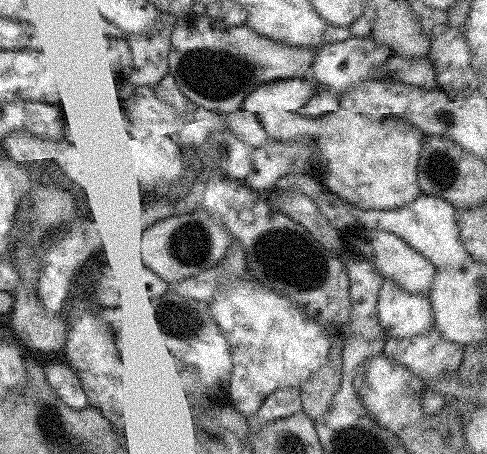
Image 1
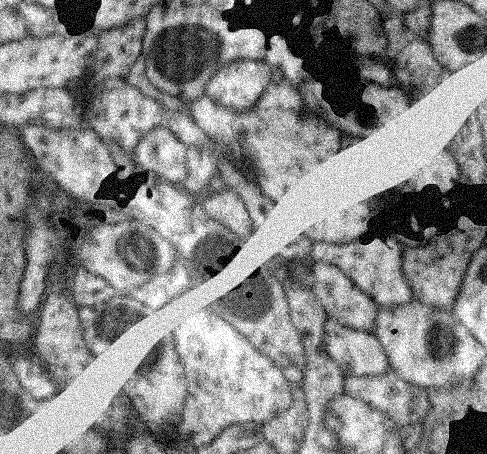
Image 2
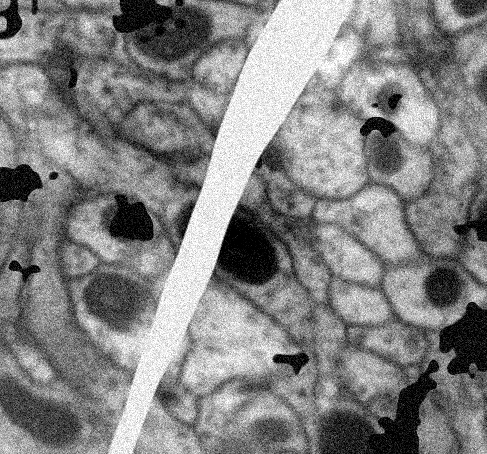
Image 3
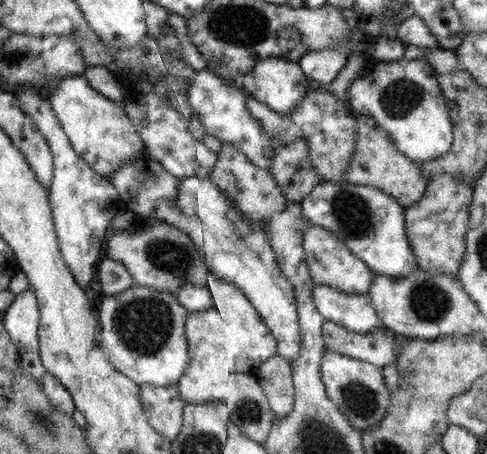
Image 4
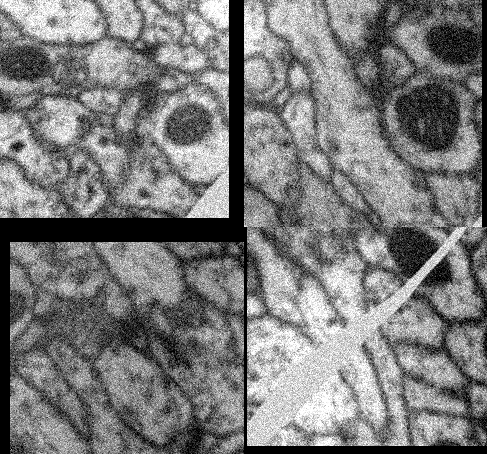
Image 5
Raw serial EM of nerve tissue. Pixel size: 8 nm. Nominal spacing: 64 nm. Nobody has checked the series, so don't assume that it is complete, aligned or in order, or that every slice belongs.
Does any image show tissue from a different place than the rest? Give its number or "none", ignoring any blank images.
none

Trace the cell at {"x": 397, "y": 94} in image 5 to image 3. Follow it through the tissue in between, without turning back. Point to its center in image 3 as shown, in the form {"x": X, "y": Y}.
{"x": 114, "y": 308}

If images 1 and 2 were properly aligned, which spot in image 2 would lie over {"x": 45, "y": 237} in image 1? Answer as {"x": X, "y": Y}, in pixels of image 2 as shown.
{"x": 24, "y": 232}

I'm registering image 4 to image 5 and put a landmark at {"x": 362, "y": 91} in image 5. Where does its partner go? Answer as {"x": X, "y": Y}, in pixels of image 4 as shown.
{"x": 84, "y": 303}

